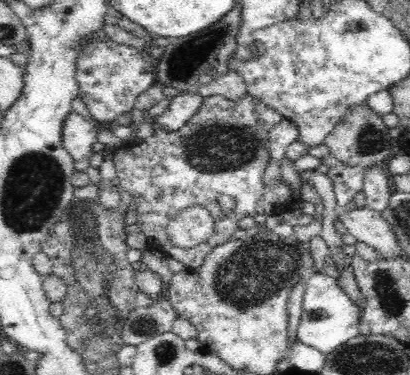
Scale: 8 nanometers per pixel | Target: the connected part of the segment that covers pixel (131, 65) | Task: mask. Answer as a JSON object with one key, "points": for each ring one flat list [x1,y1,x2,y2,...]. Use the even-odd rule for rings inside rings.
{"points":[[90,42,74,62,74,78,78,82,78,95,100,123,116,122,118,116,130,112,138,102,137,96,156,82,154,62,144,59,138,49,110,42]]}

